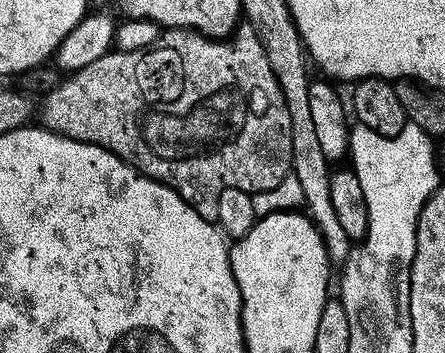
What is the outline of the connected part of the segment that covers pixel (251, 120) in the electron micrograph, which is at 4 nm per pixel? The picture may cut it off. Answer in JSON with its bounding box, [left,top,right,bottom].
[39,24,292,223]

